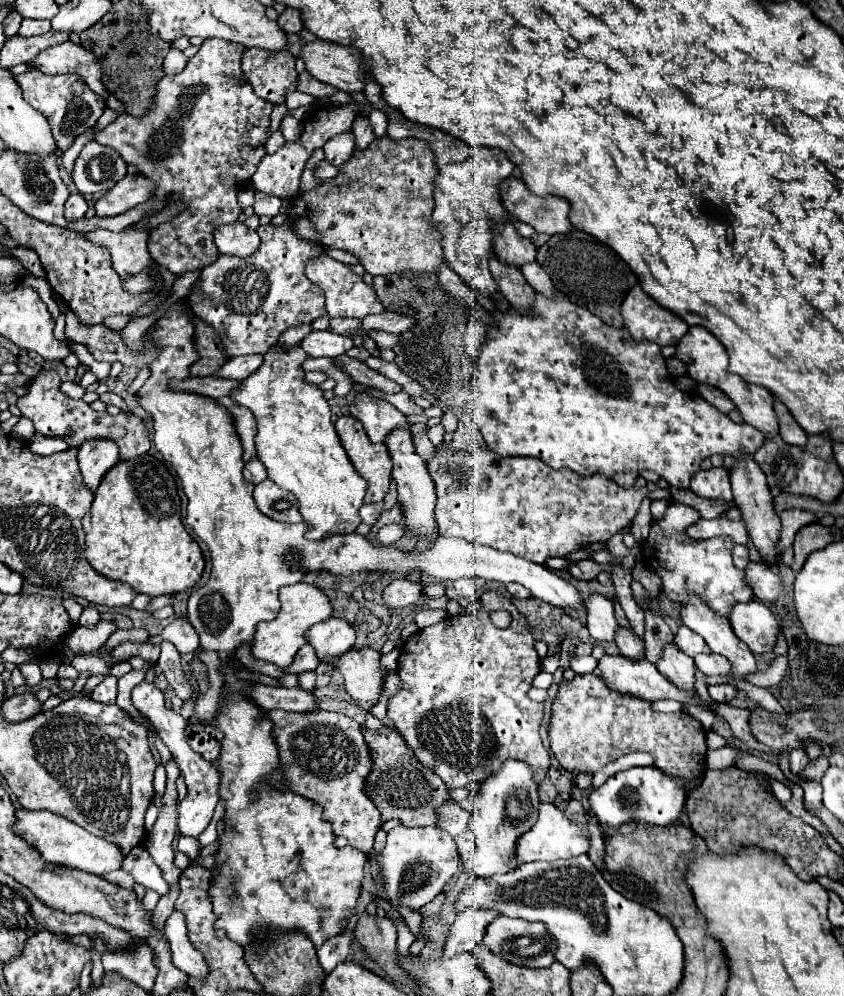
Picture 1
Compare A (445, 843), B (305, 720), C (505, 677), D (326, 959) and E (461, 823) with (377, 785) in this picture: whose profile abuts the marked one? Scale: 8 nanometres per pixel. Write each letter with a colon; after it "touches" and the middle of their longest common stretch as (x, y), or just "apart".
A: touches (417, 826)
B: touches (367, 775)
C: touches (419, 760)
D: apart
E: touches (435, 811)

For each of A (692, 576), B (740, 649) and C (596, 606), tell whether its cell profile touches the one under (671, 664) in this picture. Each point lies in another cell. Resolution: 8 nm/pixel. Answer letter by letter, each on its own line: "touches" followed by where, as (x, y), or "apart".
A: apart
B: apart
C: apart

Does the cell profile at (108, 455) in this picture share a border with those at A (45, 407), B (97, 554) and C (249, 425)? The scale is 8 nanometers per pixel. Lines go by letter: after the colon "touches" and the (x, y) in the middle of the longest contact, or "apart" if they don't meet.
A: touches (107, 439)
B: touches (105, 475)
C: apart

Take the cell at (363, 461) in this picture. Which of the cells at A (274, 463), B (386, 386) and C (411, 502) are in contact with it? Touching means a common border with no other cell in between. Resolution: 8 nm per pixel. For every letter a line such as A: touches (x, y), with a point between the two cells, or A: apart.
A: touches (351, 462)
B: apart
C: touches (391, 460)

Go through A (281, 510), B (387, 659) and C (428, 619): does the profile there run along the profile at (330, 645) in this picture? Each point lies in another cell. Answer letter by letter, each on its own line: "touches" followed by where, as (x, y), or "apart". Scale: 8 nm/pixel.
A: apart
B: apart
C: apart

